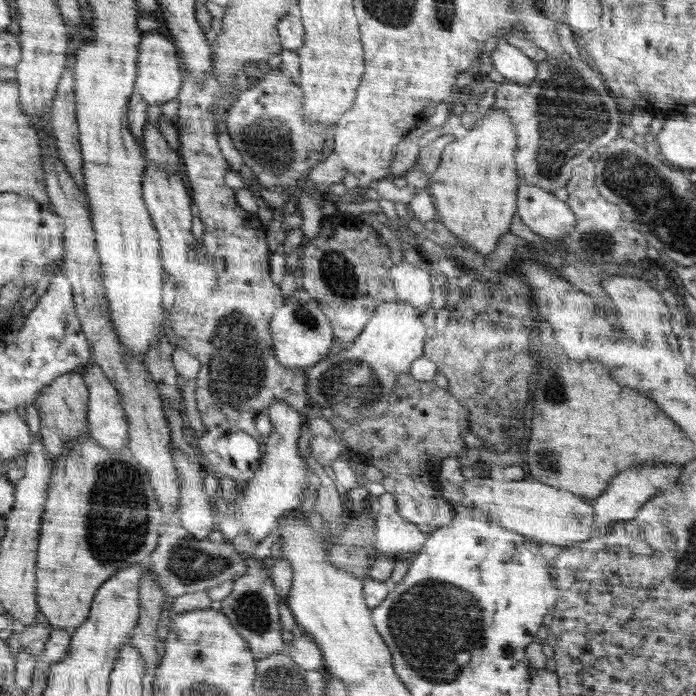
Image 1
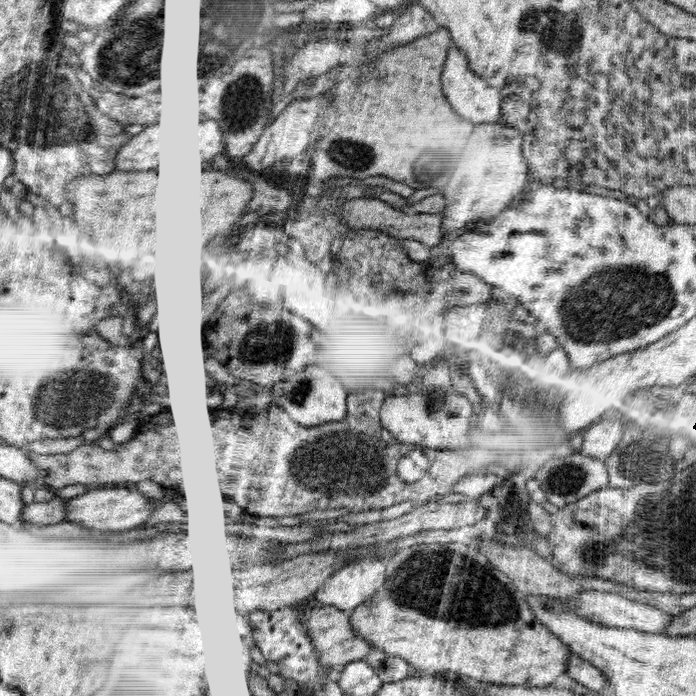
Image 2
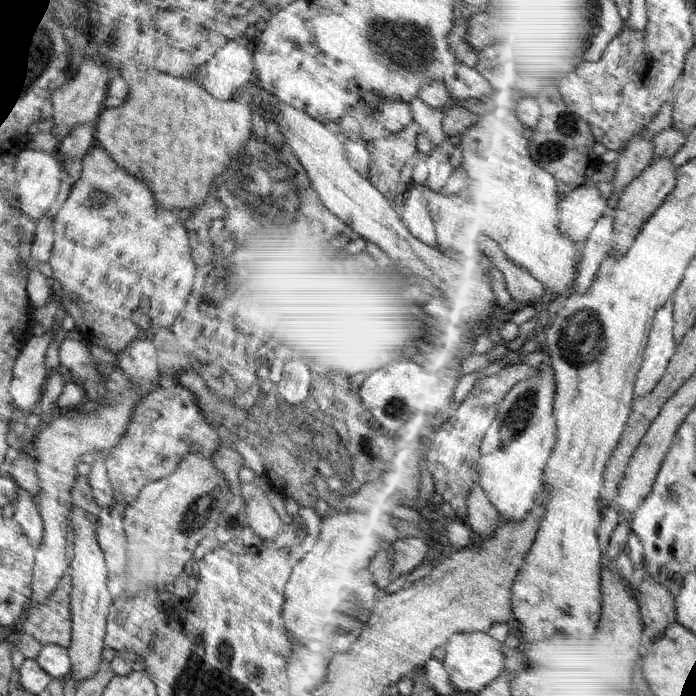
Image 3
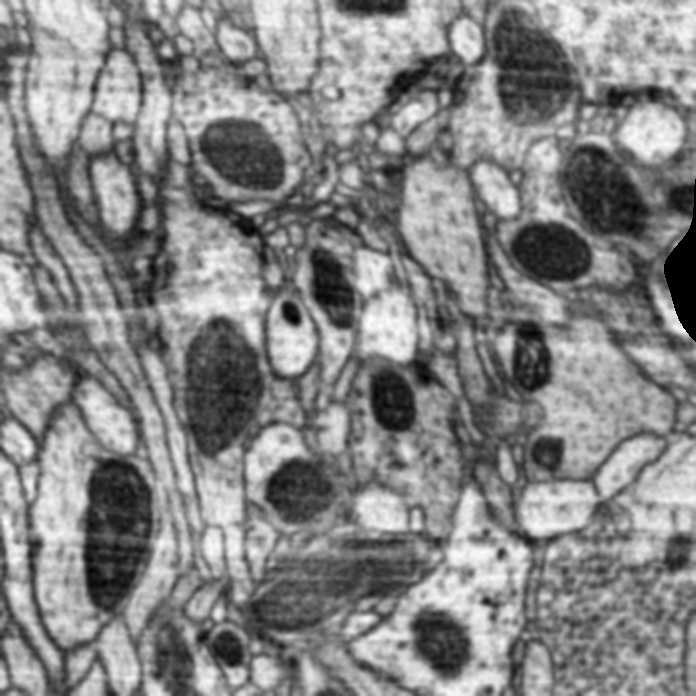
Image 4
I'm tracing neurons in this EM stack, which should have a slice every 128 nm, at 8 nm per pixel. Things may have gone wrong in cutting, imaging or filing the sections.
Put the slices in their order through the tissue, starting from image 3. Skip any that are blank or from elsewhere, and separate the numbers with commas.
3, 1, 2, 4

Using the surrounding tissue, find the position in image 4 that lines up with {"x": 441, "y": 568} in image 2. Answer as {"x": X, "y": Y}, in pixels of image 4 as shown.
{"x": 130, "y": 527}

